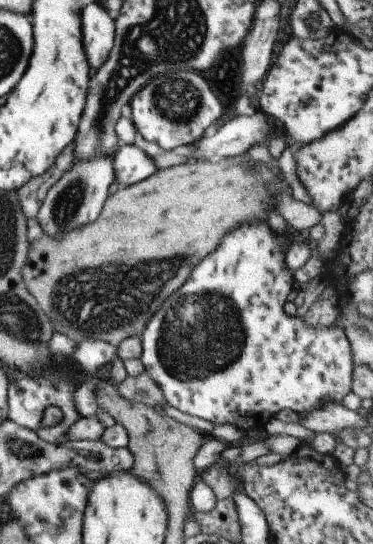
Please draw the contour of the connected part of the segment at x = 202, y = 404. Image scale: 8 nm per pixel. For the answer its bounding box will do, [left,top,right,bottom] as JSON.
[140,224,351,434]

